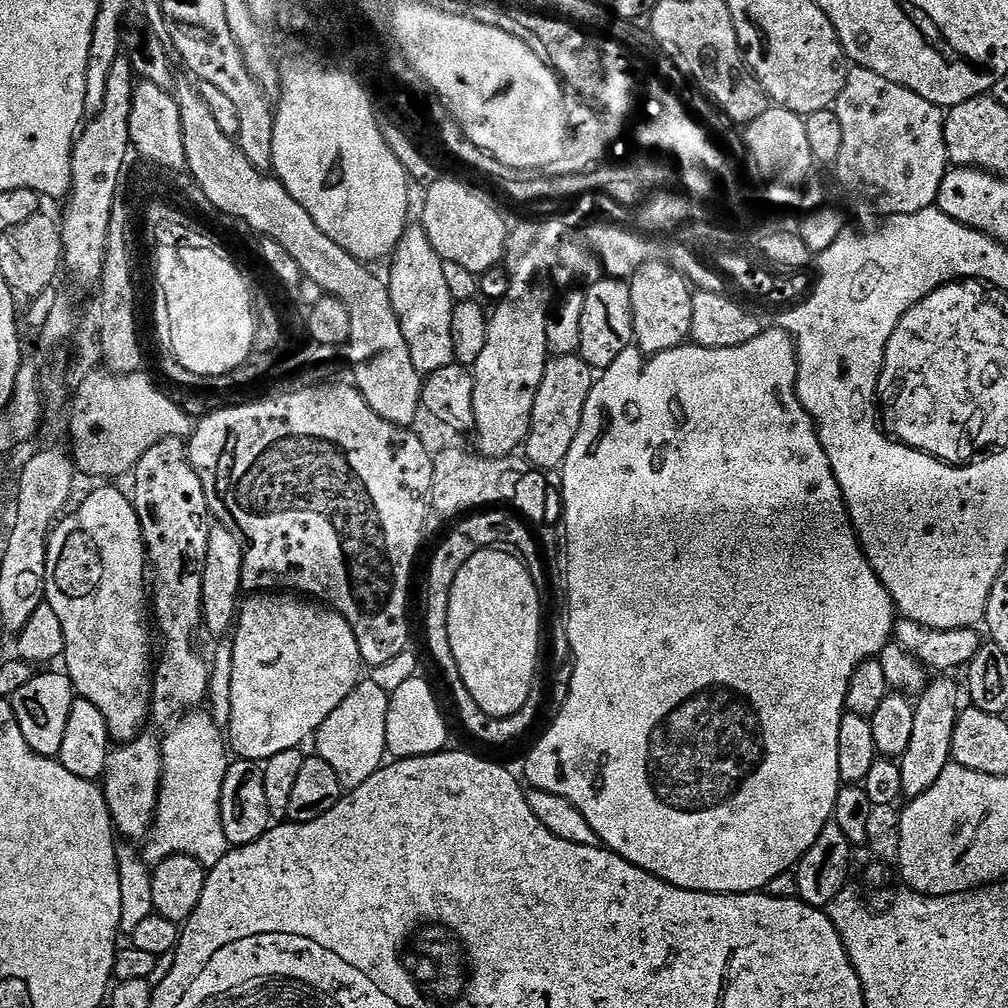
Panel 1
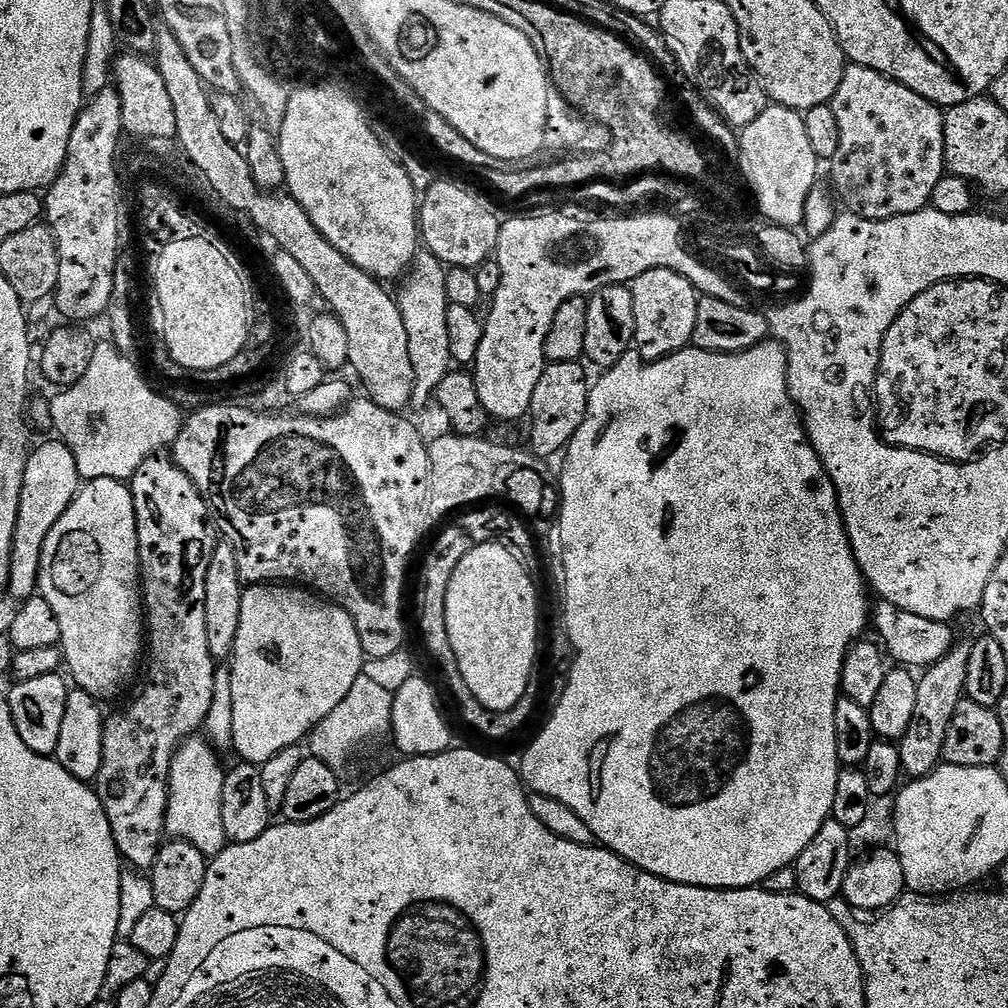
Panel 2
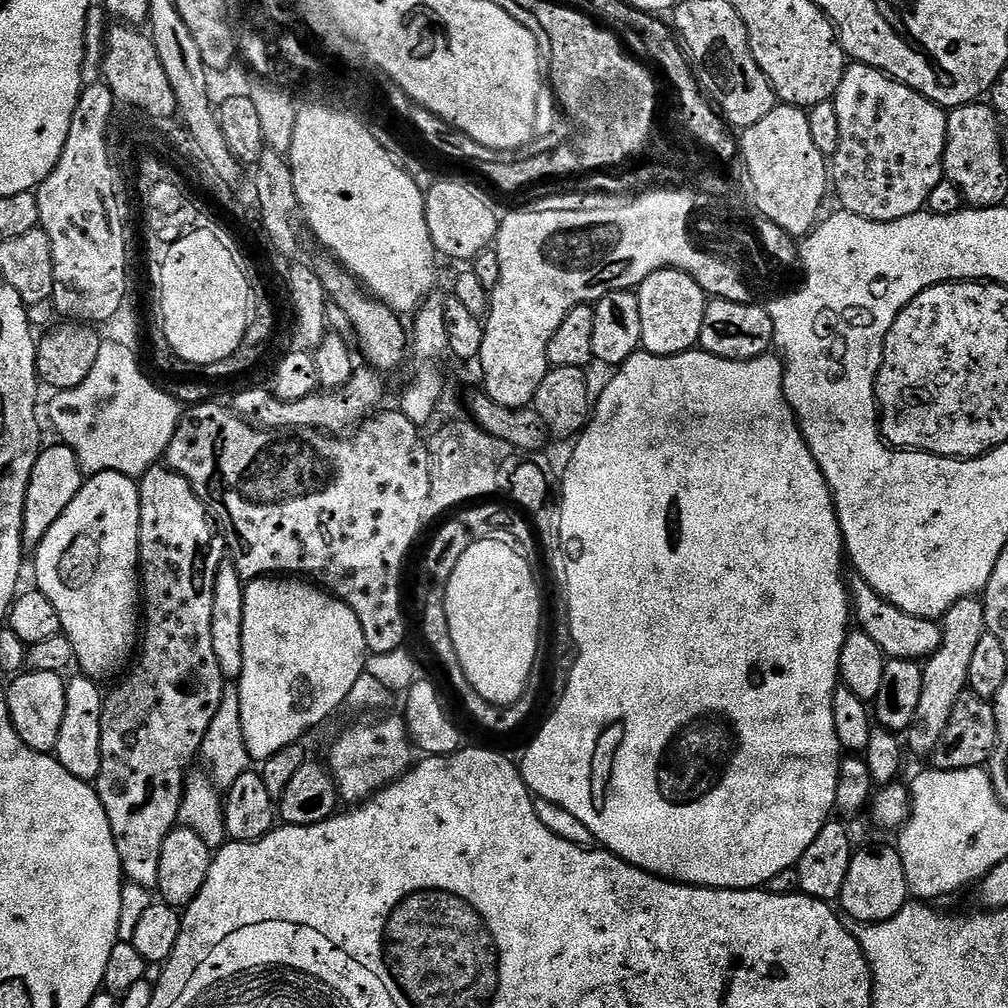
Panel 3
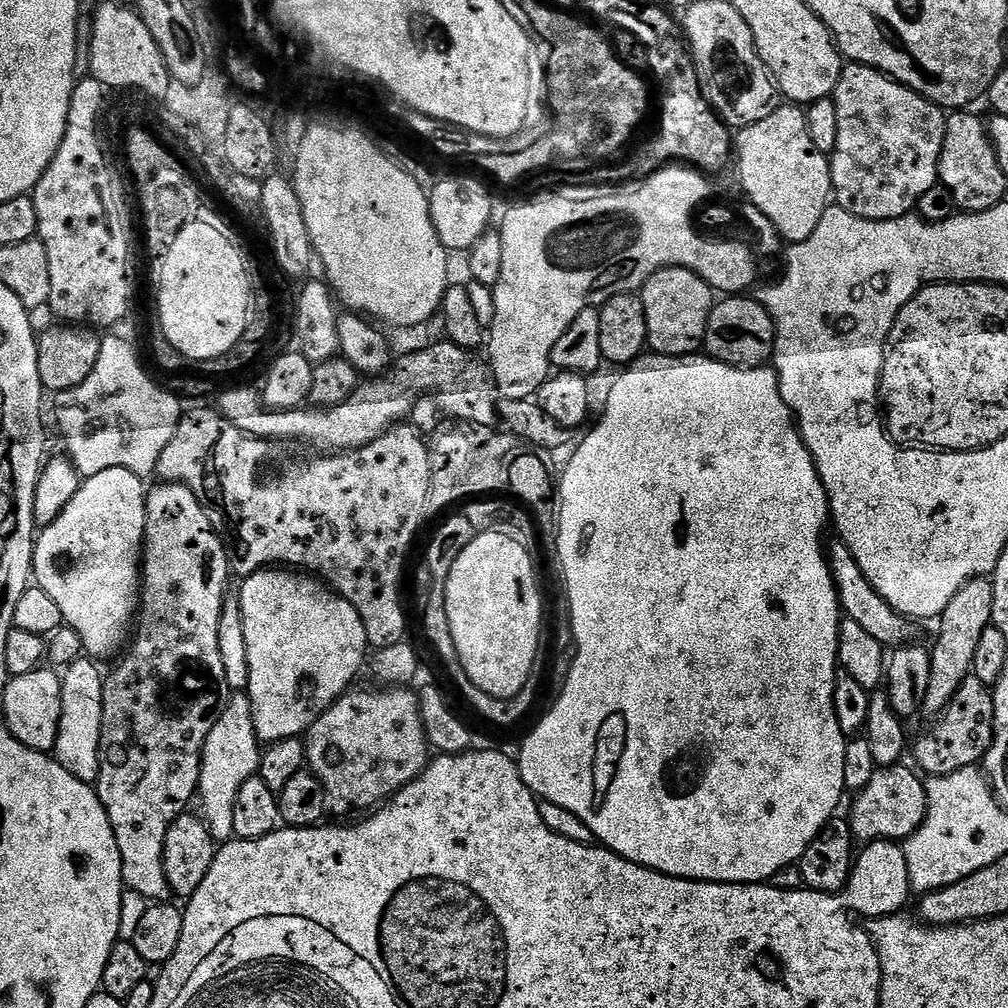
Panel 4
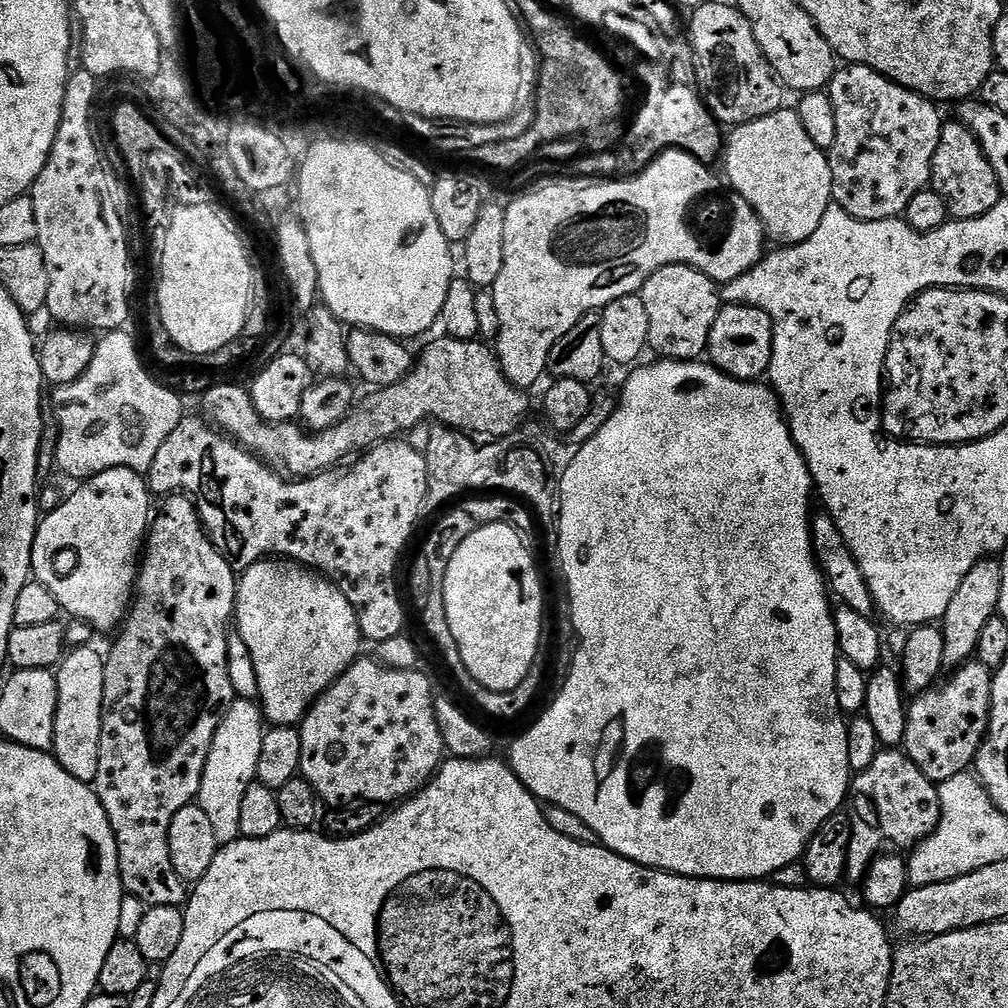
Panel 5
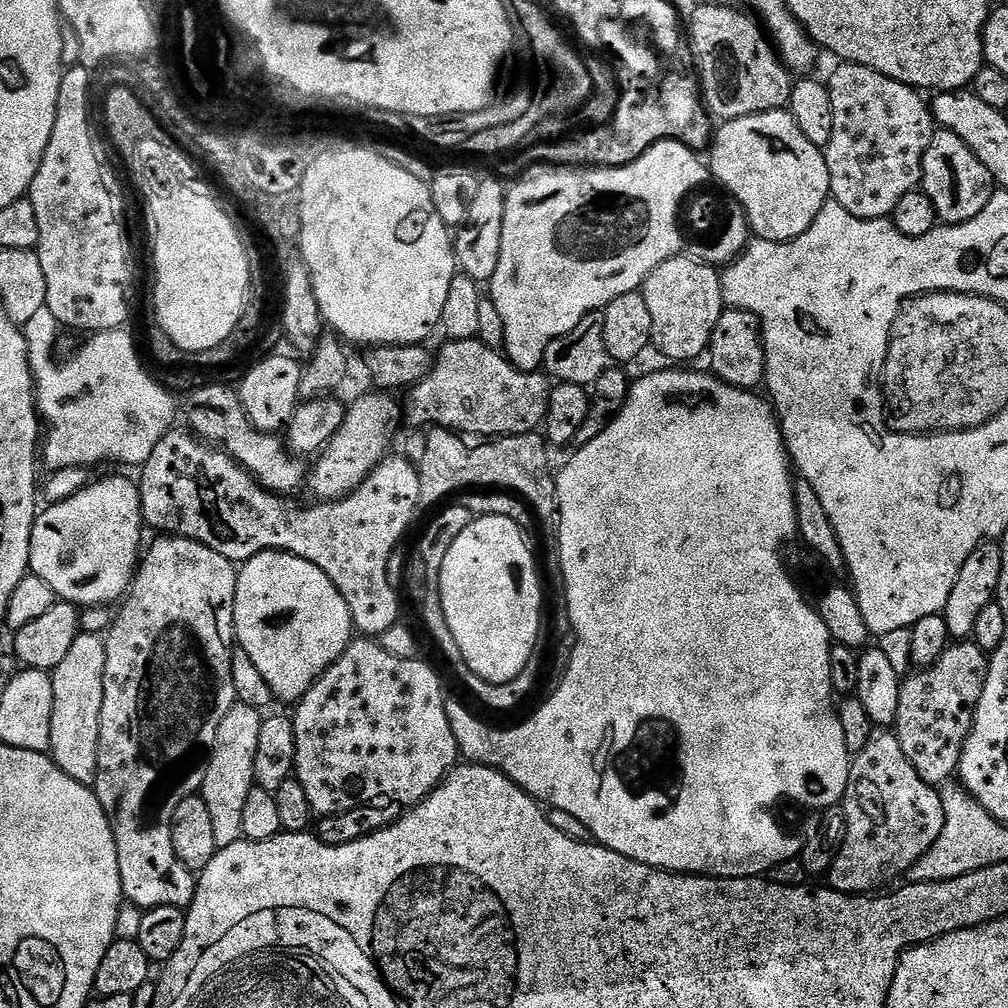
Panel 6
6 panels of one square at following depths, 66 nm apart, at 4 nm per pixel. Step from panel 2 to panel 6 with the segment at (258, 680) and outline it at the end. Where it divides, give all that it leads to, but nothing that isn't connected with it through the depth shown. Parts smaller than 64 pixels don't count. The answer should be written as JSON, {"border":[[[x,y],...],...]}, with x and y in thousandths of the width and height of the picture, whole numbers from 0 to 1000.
{"border":[[[261,548],[252,554],[242,557],[234,572],[232,621],[234,622],[233,638],[236,640],[237,646],[248,649],[248,657],[252,657],[252,661],[256,661],[260,673],[264,673],[264,678],[268,680],[271,691],[273,691],[275,695],[290,694],[289,696],[297,696],[297,694],[306,688],[308,681],[313,674],[331,657],[335,657],[335,653],[342,647],[345,640],[348,639],[351,634],[349,610],[343,601],[343,597],[339,593],[339,589],[333,584],[333,578],[323,569],[319,569],[319,565],[315,562],[312,562],[312,558],[304,558],[304,554],[296,554],[287,548]]]}

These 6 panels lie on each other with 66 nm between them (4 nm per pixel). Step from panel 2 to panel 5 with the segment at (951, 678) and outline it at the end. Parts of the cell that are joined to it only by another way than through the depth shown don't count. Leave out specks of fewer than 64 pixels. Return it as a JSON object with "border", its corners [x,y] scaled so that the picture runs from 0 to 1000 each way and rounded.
{"border":[[[991,555],[971,556],[958,569],[958,573],[954,573],[950,585],[946,585],[946,593],[942,593],[942,601],[938,601],[938,609],[935,616],[938,660],[951,661],[967,652],[975,622],[983,611],[989,610],[992,606],[993,589],[994,565]]]}

